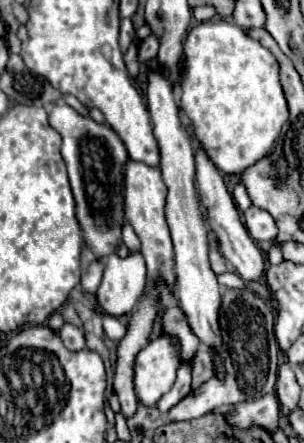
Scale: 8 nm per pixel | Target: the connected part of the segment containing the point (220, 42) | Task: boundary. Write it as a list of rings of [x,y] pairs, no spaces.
[[[206,20],[194,26],[184,42],[184,54],[186,68],[180,82],[180,100],[186,100],[186,116],[192,130],[222,172],[240,174],[270,152],[280,128],[288,120],[288,104],[284,90],[280,88],[280,66],[268,48],[264,48],[258,40],[252,40],[246,30],[228,20]]]

